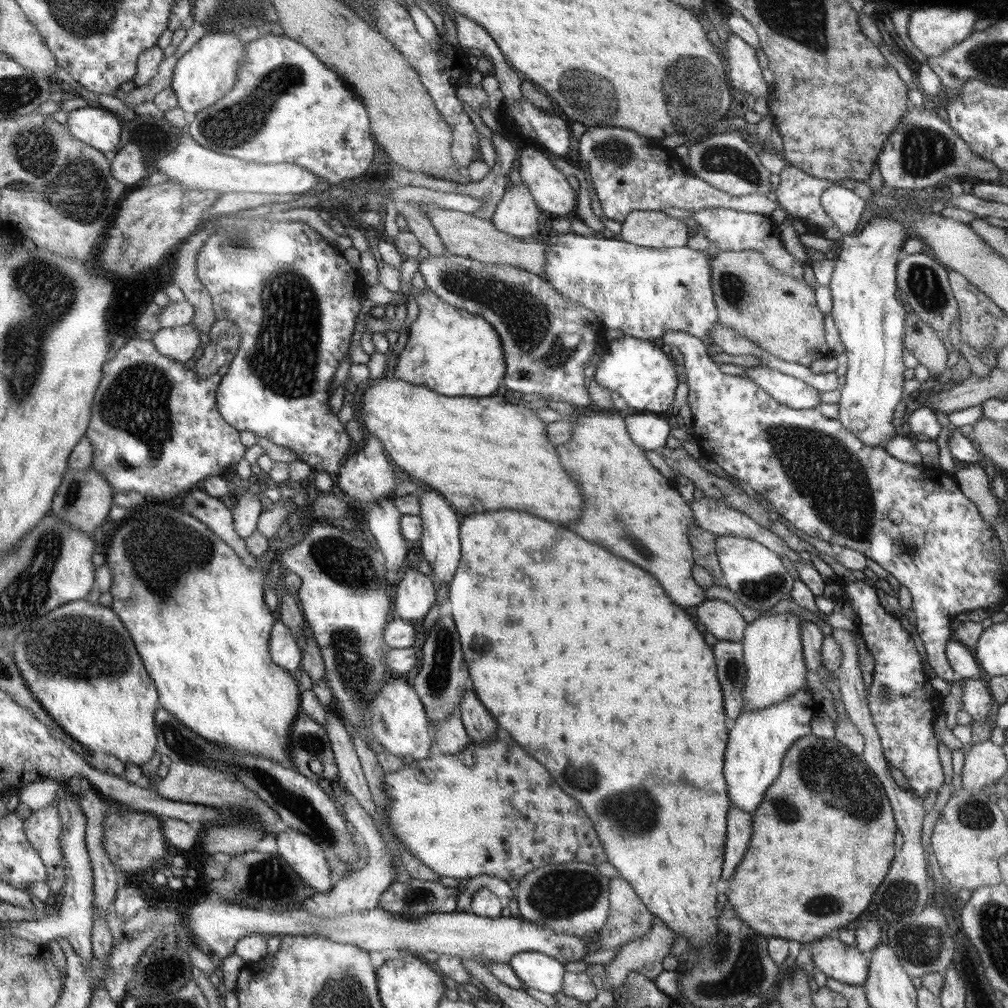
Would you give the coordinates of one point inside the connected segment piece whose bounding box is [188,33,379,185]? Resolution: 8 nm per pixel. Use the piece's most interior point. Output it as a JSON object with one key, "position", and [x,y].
{"position":[288,106]}

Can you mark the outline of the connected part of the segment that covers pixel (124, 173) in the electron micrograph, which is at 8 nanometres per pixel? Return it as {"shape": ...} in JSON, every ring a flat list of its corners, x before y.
{"shape":[[130,141,111,160,112,175,128,188,137,187,142,183,142,174,146,168,142,150]]}

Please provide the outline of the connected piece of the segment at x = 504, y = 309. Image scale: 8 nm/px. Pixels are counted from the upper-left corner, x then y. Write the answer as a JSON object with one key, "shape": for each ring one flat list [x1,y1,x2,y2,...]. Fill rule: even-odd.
{"shape":[[430,255,422,258,418,271,424,277,426,286,434,291,444,302,455,307,464,308,472,314,482,315,492,327,499,332,504,347,504,358,507,359,507,374,504,376,504,386,510,393,540,394,546,401,568,402,574,407,590,406,590,396,586,389,586,380,582,366,594,354,594,346,598,340,602,342,604,325,594,311,564,297,556,291,552,283,542,279,530,271,504,264,483,264,476,259,460,255]]}

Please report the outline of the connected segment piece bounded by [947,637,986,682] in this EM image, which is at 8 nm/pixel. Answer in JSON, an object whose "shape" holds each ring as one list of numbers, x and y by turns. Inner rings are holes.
{"shape":[[956,638,948,640,947,645,948,663,952,665,958,678,984,680,985,674,978,665,973,650,969,649,965,644,962,644]]}

